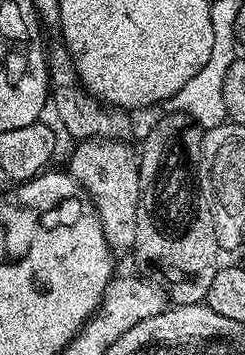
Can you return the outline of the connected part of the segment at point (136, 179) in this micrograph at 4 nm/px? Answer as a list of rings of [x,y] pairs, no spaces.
[[[87,138],[76,143],[73,155],[69,158],[67,172],[76,180],[82,191],[92,202],[93,209],[103,228],[103,236],[107,240],[109,249],[114,255],[128,255],[135,244],[135,216],[139,212],[139,196],[143,181],[142,171],[139,169],[138,155],[129,148],[130,143],[115,138]]]

